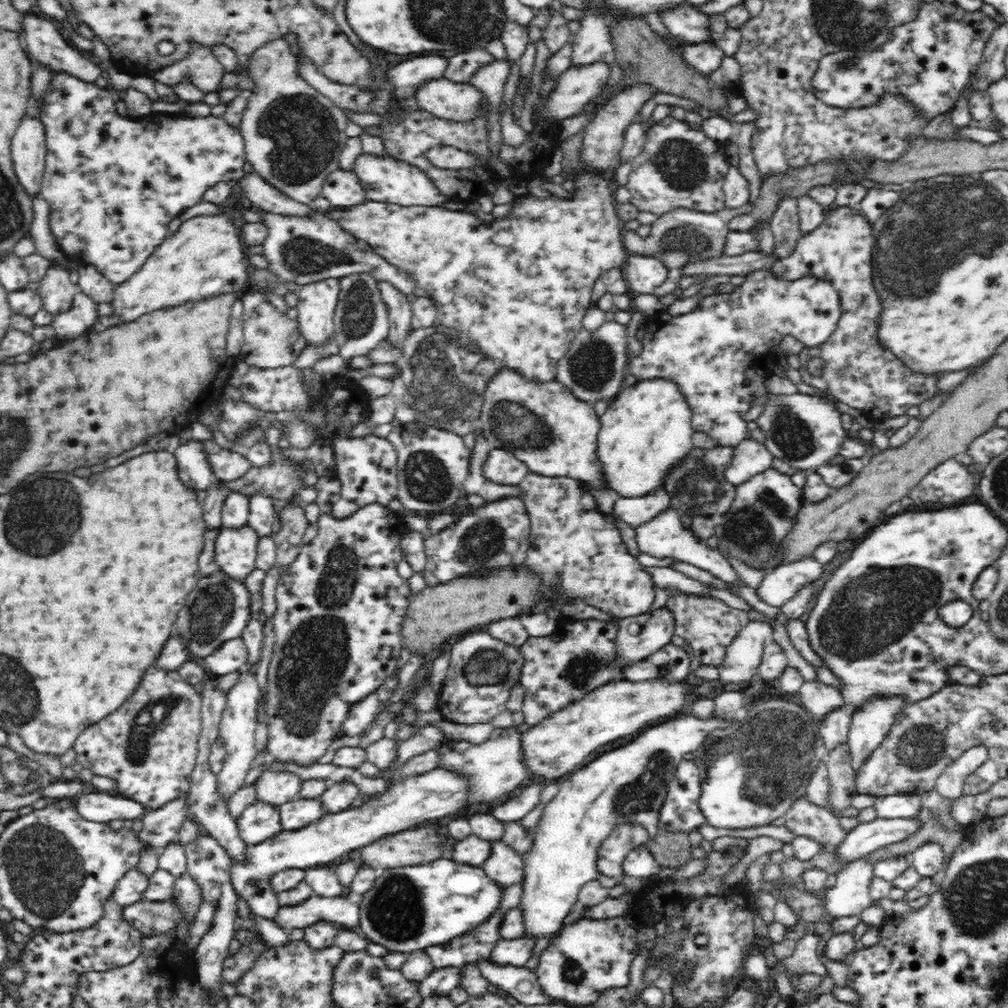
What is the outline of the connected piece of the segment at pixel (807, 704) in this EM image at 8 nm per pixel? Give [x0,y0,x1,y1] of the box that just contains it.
[798,679,844,720]

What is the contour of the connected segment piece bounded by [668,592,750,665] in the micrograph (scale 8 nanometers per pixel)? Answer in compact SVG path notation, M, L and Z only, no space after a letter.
M676 592L675 596L670 597L668 606L677 615L675 634L692 645L703 664L718 664L724 658L726 646L750 622L746 611L738 607L730 607L721 599L714 597L684 596Z

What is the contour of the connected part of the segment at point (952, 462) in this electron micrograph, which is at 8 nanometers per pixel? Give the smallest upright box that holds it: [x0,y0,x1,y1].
[906,456,976,506]

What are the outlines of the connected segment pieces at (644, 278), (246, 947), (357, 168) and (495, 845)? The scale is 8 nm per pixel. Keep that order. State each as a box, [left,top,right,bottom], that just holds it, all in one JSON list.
[[620,254,671,295],[220,932,270,985],[352,152,448,206],[482,838,524,887]]

